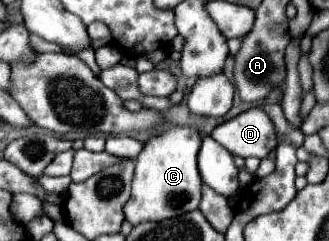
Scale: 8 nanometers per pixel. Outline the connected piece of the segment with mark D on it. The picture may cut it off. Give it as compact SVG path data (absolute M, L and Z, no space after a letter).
M251 107L237 117L223 121L211 137L237 157L267 157L277 147L275 127L261 107Z

